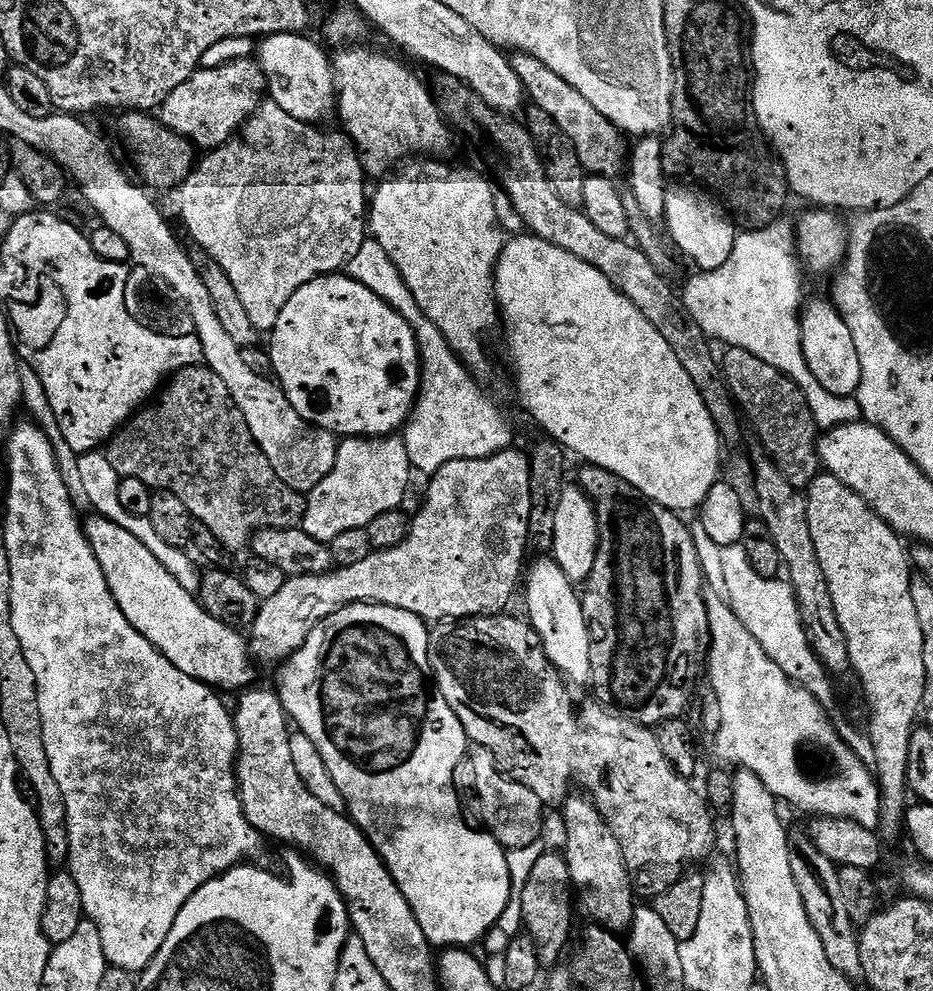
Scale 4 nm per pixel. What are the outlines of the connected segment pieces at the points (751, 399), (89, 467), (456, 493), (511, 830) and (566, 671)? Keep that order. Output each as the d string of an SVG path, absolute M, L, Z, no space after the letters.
M728 348L722 356L724 380L732 392L739 411L756 427L759 443L772 461L786 474L790 486L804 490L821 475L818 425L802 390L788 376L774 366L762 362L750 350Z
M100 450L81 452L75 457L75 460L76 476L80 479L80 488L84 491L85 498L92 503L91 511L106 517L110 522L114 522L126 530L130 530L130 534L134 534L138 538L138 542L142 542L142 546L146 546L150 550L150 554L154 554L154 558L158 558L158 562L162 562L162 566L166 566L168 573L176 580L177 585L184 589L185 593L199 593L202 572L201 569L196 569L195 562L183 552L185 549L166 542L157 532L146 530L145 525L122 506L122 501L118 498L121 476L114 470L114 466L110 466L107 455Z
M509 446L503 451L495 452L493 456L487 456L481 460L454 460L446 462L437 472L431 473L428 484L428 493L424 496L424 501L420 504L420 509L416 512L416 517L411 517L408 526L408 536L405 540L393 548L382 548L374 550L362 562L354 562L354 566L345 568L336 566L331 572L322 574L310 574L309 576L289 576L275 596L262 601L260 609L256 611L256 620L250 625L250 652L253 657L261 656L264 660L283 661L292 655L296 649L300 648L308 641L308 635L312 633L316 625L321 624L330 614L334 614L337 608L344 608L347 604L385 604L394 606L400 610L410 610L410 614L420 617L425 622L439 622L446 619L462 620L470 616L490 616L499 613L512 600L512 595L516 592L516 583L521 583L522 573L525 571L524 551L530 545L528 527L530 526L530 466L528 457L522 451L515 452L515 447Z
M480 750L477 753L476 757L471 757L472 776L476 779L476 792L480 795L480 812L484 815L483 827L508 850L526 847L541 839L540 831L544 828L546 805L538 798L538 794L505 776L487 751Z
M547 559L540 560L533 568L531 565L527 569L528 613L526 613L526 616L532 625L532 629L540 636L542 646L548 655L548 661L560 671L560 675L564 677L565 681L572 686L575 686L575 684L587 685L592 679L592 671L590 670L590 642L592 636L588 633L588 619L584 616L582 596L577 585L570 578L566 578L566 574L557 566L555 559Z

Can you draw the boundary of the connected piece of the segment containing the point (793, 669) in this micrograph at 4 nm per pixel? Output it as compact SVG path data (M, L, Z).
M731 544L720 550L722 554L722 592L734 614L758 638L758 646L782 666L782 670L794 683L800 684L816 699L825 712L835 714L840 708L840 700L836 697L836 688L832 685L833 677L824 663L812 651L808 641L808 631L800 621L800 607L792 585L784 578L773 578L758 574L754 566L750 566L750 558L746 558L746 550L741 544Z

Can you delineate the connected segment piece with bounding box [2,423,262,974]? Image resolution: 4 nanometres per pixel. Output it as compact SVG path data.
M17 423L7 437L6 443L8 443L8 497L4 500L5 516L2 530L6 534L6 554L10 554L10 606L14 618L14 630L18 634L18 642L22 642L22 651L26 654L26 662L30 662L30 670L34 670L38 682L38 714L42 714L42 738L46 742L46 758L50 758L50 774L54 774L54 782L58 782L58 790L62 790L62 794L66 798L66 822L69 830L69 854L66 868L67 871L71 872L74 880L78 882L78 888L82 890L82 906L84 907L85 917L92 920L98 926L98 934L102 934L102 950L106 954L109 965L133 974L139 974L155 958L158 950L162 950L162 942L166 942L166 934L170 934L170 930L174 926L174 918L178 918L182 906L186 906L189 898L206 882L210 882L216 876L221 876L223 872L228 872L232 868L251 861L248 859L260 852L262 834L257 828L250 826L250 822L244 817L244 811L240 805L240 796L236 793L236 753L240 750L236 722L230 708L227 708L216 697L219 695L209 685L190 678L190 674L182 674L182 670L178 670L178 666L174 666L151 642L142 634L138 634L138 630L134 630L134 626L130 626L126 614L122 614L122 610L106 582L106 574L102 574L102 566L98 566L98 558L86 538L82 516L76 513L76 508L72 505L72 496L68 493L68 484L64 481L63 474L60 473L60 460L56 457L56 448L52 445L51 438L36 424Z

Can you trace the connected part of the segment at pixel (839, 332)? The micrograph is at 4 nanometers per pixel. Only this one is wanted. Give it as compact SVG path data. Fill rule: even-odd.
M831 299L810 300L803 305L800 314L800 345L806 366L810 366L810 374L818 378L822 390L835 396L855 397L860 388L862 362L858 362L854 334L850 334L850 326L846 326L844 315L837 310Z

